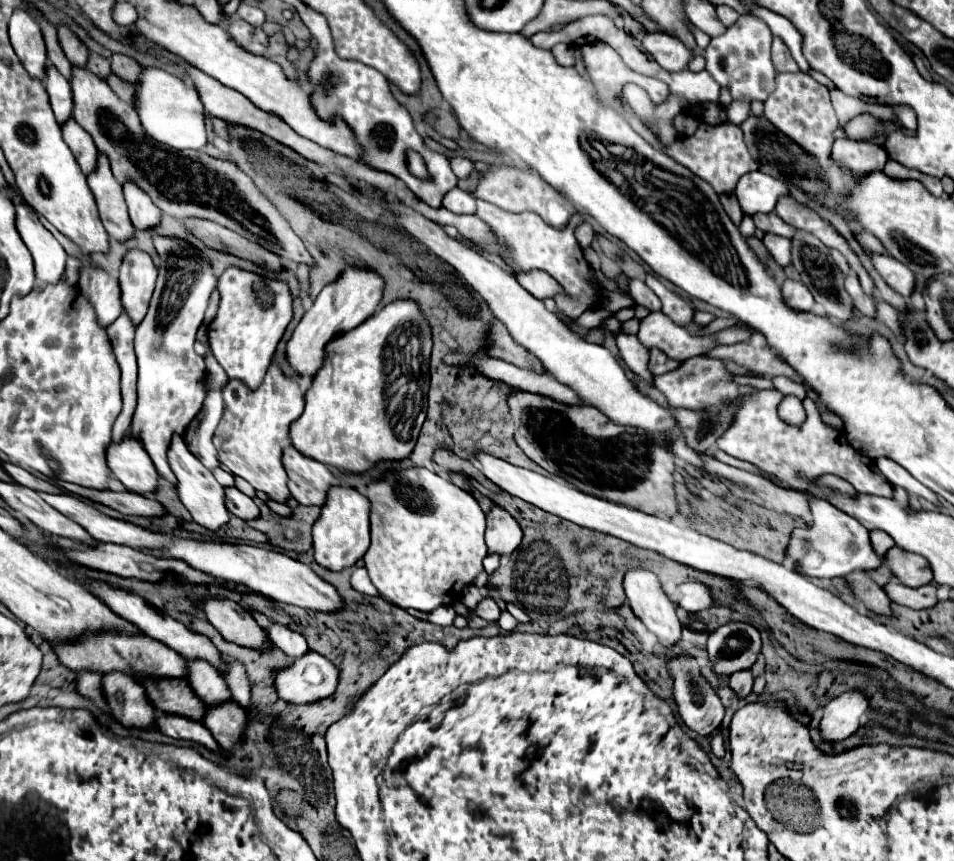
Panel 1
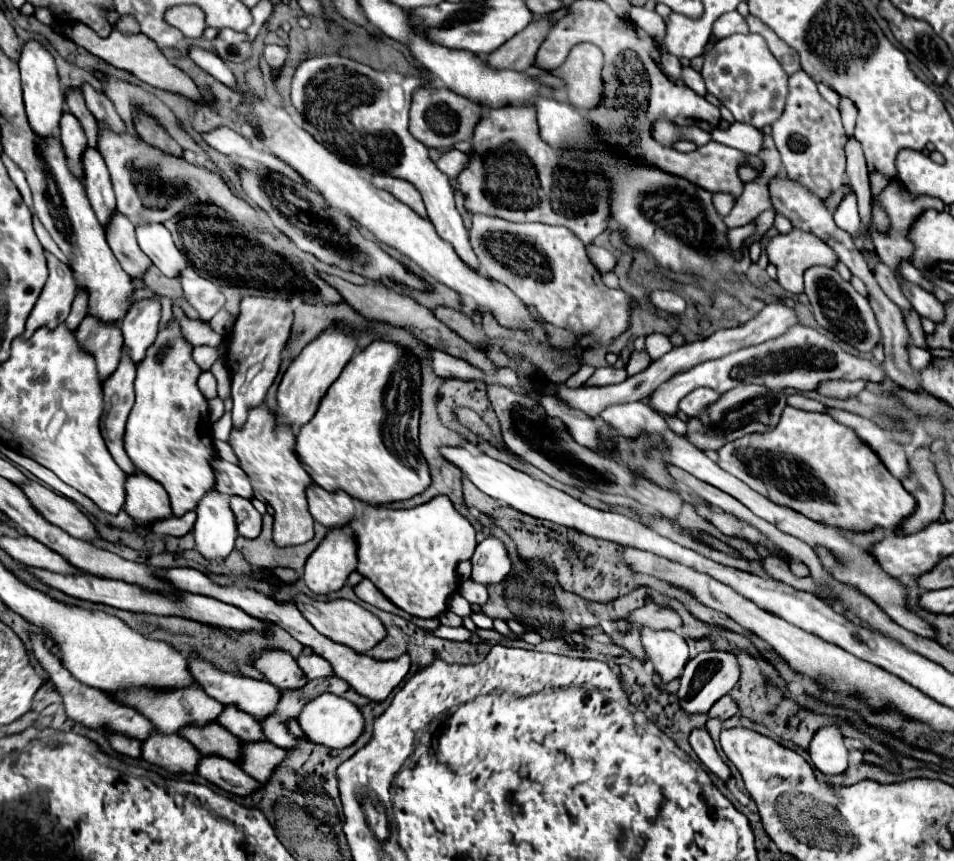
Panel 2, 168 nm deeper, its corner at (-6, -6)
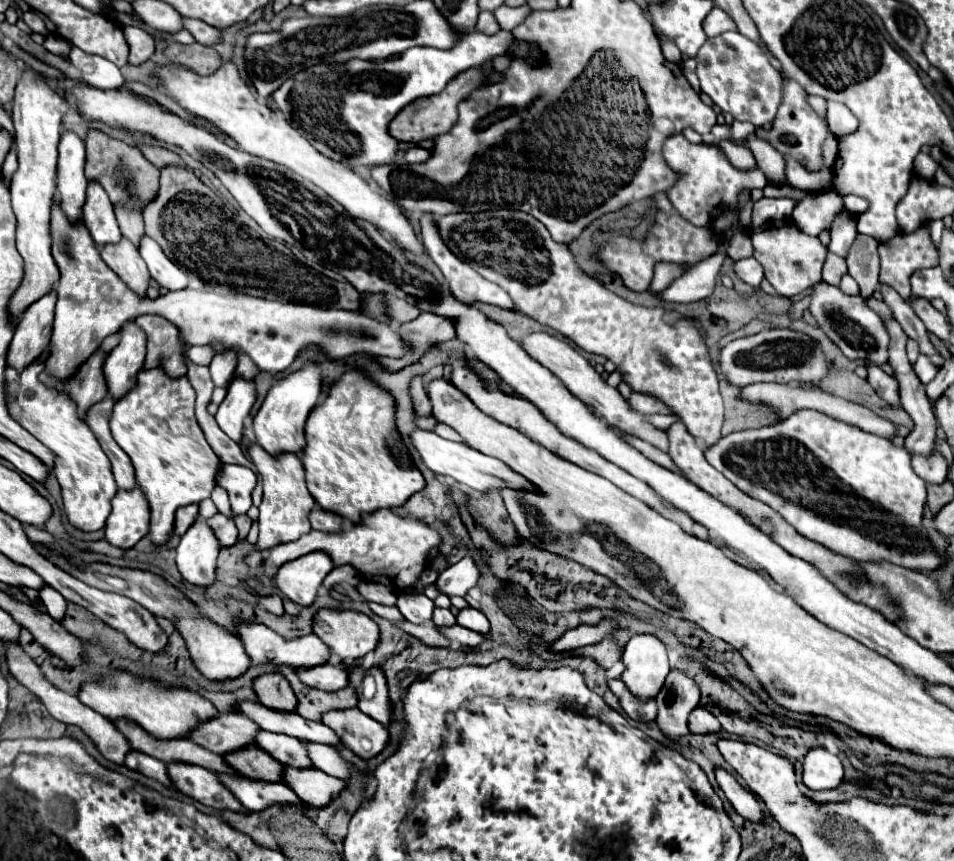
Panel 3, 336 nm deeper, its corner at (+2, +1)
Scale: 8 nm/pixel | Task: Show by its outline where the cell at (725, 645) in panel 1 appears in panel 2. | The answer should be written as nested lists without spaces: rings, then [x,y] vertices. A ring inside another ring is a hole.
[[[709,650],[709,652],[697,654],[695,658],[691,658],[687,662],[687,666],[683,668],[683,672],[679,676],[679,690],[677,690],[679,708],[683,710],[685,716],[705,714],[721,696],[725,696],[737,684],[737,680],[739,680],[739,668],[737,668],[735,654],[719,652],[719,650]]]

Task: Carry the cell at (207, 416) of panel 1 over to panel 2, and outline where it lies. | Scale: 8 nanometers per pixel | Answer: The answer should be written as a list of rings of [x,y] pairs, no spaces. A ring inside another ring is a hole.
[[[215,458],[213,468],[215,468],[215,476],[217,476],[217,486],[215,486],[217,492],[227,494],[227,496],[241,496],[245,500],[253,500],[253,486],[239,466],[235,466],[227,460]]]

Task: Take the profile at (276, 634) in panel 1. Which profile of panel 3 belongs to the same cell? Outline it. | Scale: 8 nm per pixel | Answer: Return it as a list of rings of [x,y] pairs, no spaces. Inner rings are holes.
[[[323,663],[315,667],[299,667],[297,669],[299,679],[315,689],[325,691],[337,691],[347,687],[347,667],[343,663]]]

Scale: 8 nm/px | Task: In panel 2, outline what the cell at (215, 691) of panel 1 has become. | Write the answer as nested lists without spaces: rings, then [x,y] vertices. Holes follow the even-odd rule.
[[[227,706],[219,718],[219,724],[235,734],[239,740],[267,740],[261,732],[261,724],[249,714],[239,712],[235,706]]]

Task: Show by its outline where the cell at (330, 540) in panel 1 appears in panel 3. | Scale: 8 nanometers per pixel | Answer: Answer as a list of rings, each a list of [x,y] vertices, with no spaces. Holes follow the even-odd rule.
[[[325,551],[309,553],[305,557],[281,565],[275,581],[277,587],[289,599],[293,599],[299,605],[311,605],[317,597],[323,579],[331,569],[333,569],[333,561]]]

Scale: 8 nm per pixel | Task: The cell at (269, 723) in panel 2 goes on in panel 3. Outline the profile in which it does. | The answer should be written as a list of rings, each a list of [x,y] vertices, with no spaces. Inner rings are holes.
[[[301,741],[301,745],[305,747],[307,757],[311,759],[311,763],[317,769],[321,769],[327,775],[333,775],[337,779],[349,777],[349,773],[347,773],[349,763],[343,757],[339,757],[339,753],[335,749],[331,749],[329,745],[319,745],[319,743],[311,743],[311,741]]]

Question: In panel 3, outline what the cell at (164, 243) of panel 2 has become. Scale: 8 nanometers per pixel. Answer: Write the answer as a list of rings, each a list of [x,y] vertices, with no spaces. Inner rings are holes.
[[[143,235],[141,237],[141,243],[139,243],[139,253],[141,253],[141,257],[147,263],[151,277],[161,287],[167,287],[171,291],[177,291],[177,289],[185,289],[187,287],[187,283],[189,283],[187,273],[179,265],[175,265],[163,253],[163,249],[159,247],[159,243],[155,239],[151,239],[149,235]]]

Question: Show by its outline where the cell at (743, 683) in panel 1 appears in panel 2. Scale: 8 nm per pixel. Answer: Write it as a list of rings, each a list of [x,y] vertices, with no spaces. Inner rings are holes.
[[[723,696],[721,700],[717,700],[713,704],[713,708],[707,712],[709,718],[719,718],[719,720],[727,720],[735,714],[737,714],[737,704],[729,696]]]

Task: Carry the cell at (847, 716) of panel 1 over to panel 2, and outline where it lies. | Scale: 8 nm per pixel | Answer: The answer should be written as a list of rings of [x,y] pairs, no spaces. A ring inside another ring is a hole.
[[[839,726],[821,728],[809,746],[809,756],[817,770],[825,776],[843,774],[847,770],[847,748],[843,744],[843,734]]]

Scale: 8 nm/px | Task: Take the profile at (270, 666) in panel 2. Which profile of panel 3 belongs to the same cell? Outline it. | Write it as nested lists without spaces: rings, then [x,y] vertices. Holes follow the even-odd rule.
[[[267,673],[253,679],[253,689],[259,701],[277,711],[295,711],[297,697],[281,673]]]

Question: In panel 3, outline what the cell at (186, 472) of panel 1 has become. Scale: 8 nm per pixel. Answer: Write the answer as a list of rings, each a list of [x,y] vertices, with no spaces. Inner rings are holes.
[[[197,519],[181,537],[177,547],[177,567],[191,585],[211,585],[215,581],[215,561],[219,541],[205,519]]]

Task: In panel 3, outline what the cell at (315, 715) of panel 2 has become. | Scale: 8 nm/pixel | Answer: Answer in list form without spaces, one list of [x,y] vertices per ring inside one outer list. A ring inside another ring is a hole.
[[[357,707],[331,709],[321,715],[321,723],[337,735],[341,745],[349,747],[355,755],[363,759],[377,755],[389,739],[387,729],[369,715],[361,713]]]

